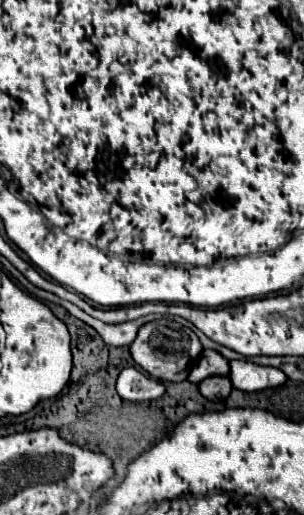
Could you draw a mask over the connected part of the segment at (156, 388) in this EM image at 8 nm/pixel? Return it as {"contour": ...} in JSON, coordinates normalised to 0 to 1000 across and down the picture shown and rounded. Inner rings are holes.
{"contour":[[[405,715],[385,734],[385,761],[405,777],[484,781],[523,773],[543,761],[543,750],[451,715]]]}

